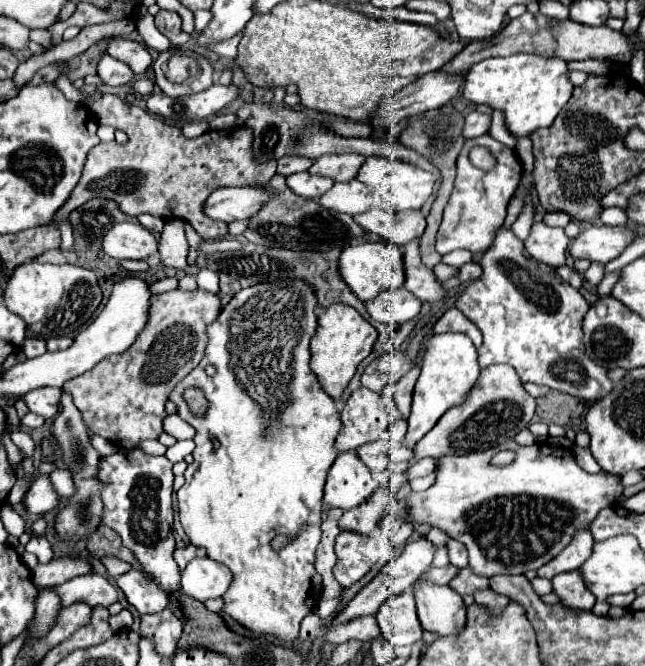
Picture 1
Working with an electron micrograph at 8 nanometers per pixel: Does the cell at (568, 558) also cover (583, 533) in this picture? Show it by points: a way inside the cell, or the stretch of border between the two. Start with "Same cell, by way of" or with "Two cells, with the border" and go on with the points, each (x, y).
Same cell, by way of (574, 544)

